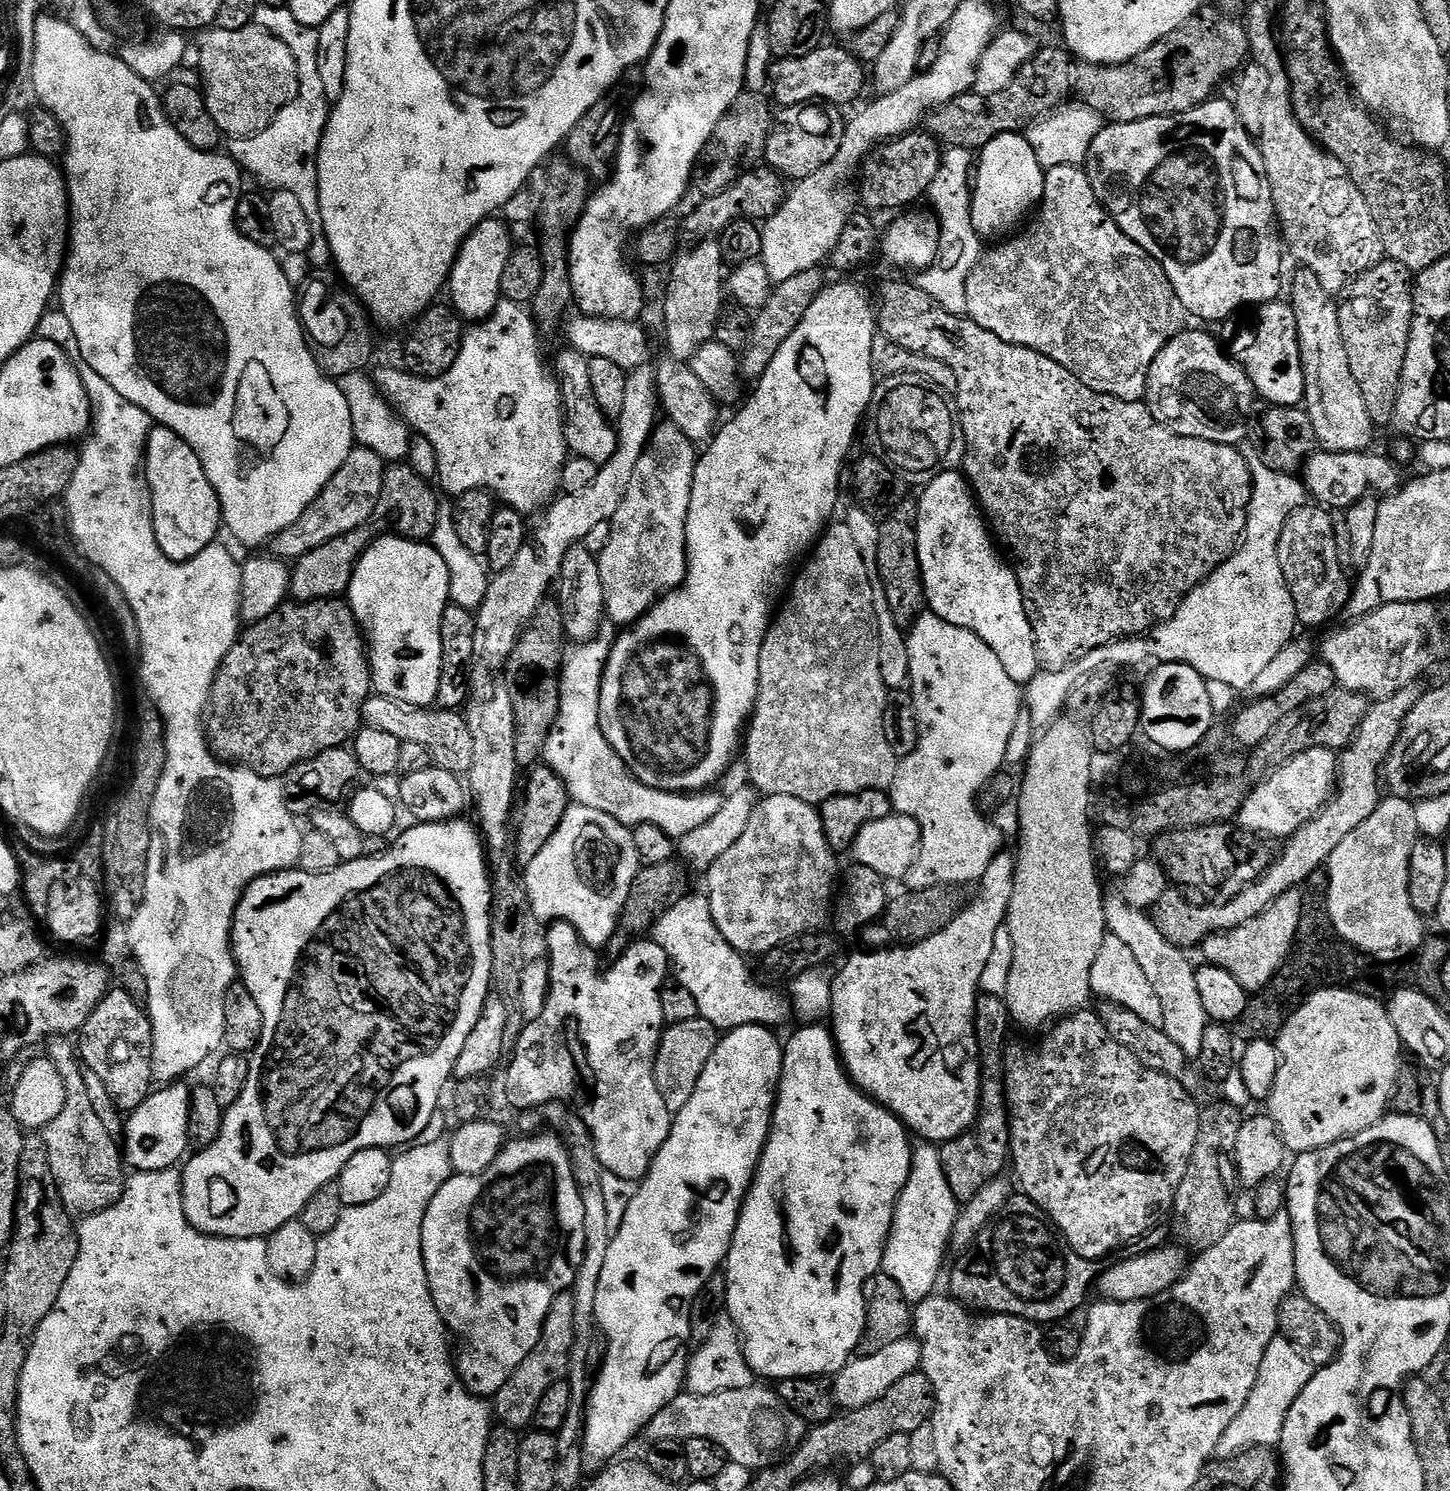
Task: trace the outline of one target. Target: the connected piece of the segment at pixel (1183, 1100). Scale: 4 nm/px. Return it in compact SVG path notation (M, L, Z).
M1081 1010L1063 1017L1047 1033L1048 1037L1037 1048L1009 1047L1004 1057L1004 1093L1008 1099L1008 1121L1010 1122L1010 1164L1016 1167L1020 1188L1041 1208L1039 1211L1054 1225L1057 1232L1067 1240L1078 1255L1093 1262L1100 1262L1103 1256L1111 1254L1123 1244L1139 1241L1152 1228L1161 1223L1164 1215L1173 1211L1176 1191L1192 1162L1194 1142L1198 1142L1198 1128L1201 1105L1196 1105L1193 1093L1186 1091L1181 1084L1174 1082L1166 1074L1144 1068L1126 1046L1110 1038L1110 1030L1100 1021L1099 1015L1092 1010Z

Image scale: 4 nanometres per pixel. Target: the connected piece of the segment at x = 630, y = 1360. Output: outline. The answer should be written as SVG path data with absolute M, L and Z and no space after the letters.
M751 1024L750 1026L742 1026L741 1028L735 1028L733 1032L725 1032L719 1037L714 1054L710 1058L710 1062L706 1062L706 1070L702 1070L702 1078L698 1078L698 1090L694 1090L694 1094L690 1097L690 1102L686 1102L686 1106L682 1106L682 1110L675 1113L672 1121L672 1129L670 1134L666 1138L666 1142L662 1146L662 1150L658 1150L658 1154L654 1158L654 1162L650 1166L648 1175L643 1180L639 1181L636 1193L634 1194L634 1202L630 1202L630 1210L626 1210L626 1218L622 1218L622 1226L618 1231L612 1234L612 1241L610 1242L610 1250L606 1250L606 1263L602 1269L602 1278L598 1278L598 1298L596 1299L596 1322L599 1331L603 1333L609 1340L609 1349L606 1350L606 1356L604 1364L598 1369L594 1376L594 1383L590 1388L590 1395L588 1398L588 1406L586 1409L586 1415L584 1417L584 1434L582 1437L582 1449L584 1448L584 1456L592 1464L600 1464L599 1466L607 1465L609 1462L615 1461L617 1457L621 1455L620 1451L635 1438L636 1435L643 1433L648 1427L648 1423L657 1416L663 1408L674 1399L674 1397L681 1395L682 1389L685 1387L685 1376L688 1370L688 1361L690 1357L690 1348L688 1350L689 1341L692 1340L692 1330L694 1327L694 1319L692 1320L692 1307L696 1304L696 1295L703 1290L708 1284L708 1279L715 1274L716 1271L721 1271L722 1265L727 1261L728 1251L732 1245L732 1239L734 1238L734 1230L736 1229L736 1223L740 1217L740 1208L744 1205L744 1200L748 1197L748 1189L752 1187L752 1179L756 1176L756 1167L760 1165L760 1156L764 1152L764 1147L768 1141L768 1135L772 1132L772 1112L776 1108L776 1094L780 1091L780 1075L784 1069L784 1049L782 1047L782 1040L773 1029L763 1028L761 1024Z

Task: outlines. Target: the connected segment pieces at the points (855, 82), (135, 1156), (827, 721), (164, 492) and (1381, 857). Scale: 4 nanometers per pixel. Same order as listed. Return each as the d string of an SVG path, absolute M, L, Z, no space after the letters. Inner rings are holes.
M847 47L815 48L802 58L777 59L770 69L770 92L781 109L793 108L799 104L823 102L829 106L852 104L864 88L865 65Z
M177 1082L153 1091L146 1102L142 1102L142 1106L138 1106L127 1117L122 1152L129 1169L138 1172L166 1170L176 1168L185 1159L184 1151L190 1148L188 1123L192 1113L192 1094L189 1085L186 1085Z
M832 522L825 527L818 543L815 545L814 551L807 557L808 565L800 572L800 577L796 581L793 579L792 593L788 596L788 601L784 604L784 609L779 609L778 615L769 623L768 633L766 638L762 642L762 658L760 659L760 693L756 699L756 710L750 720L750 727L746 732L746 752L748 748L748 776L750 779L751 787L755 788L757 793L763 794L765 797L770 795L786 795L791 798L801 799L802 802L819 806L825 804L830 798L835 796L853 796L858 794L862 790L888 790L891 789L894 778L896 777L896 765L898 758L894 754L894 750L890 746L888 741L888 735L886 734L886 726L884 725L884 718L888 715L888 701L890 699L890 689L886 686L886 682L882 678L882 662L880 661L880 634L882 631L881 617L876 617L876 594L878 598L878 592L872 589L872 580L874 582L873 573L868 573L868 566L870 570L869 561L862 554L862 550L858 550L858 542L854 542L854 534L850 534L850 526L847 522Z
M153 427L148 450L144 453L142 475L152 495L152 524L156 528L158 546L166 558L181 564L217 543L220 528L222 532L220 499L210 478L206 478L202 462L198 462L198 454L190 450L177 432Z
M1393 795L1381 799L1378 810L1374 810L1374 814L1370 814L1370 818L1366 818L1366 822L1354 830L1354 834L1349 834L1338 845L1338 850L1334 850L1326 865L1326 907L1338 934L1373 958L1380 958L1383 952L1415 953L1426 939L1425 917L1414 910L1414 902L1410 900L1410 854L1421 835L1415 810L1416 805L1410 800Z

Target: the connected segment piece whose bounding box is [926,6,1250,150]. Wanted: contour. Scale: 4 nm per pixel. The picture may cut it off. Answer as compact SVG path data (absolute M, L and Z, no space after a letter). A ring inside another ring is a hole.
M1201 7L1189 20L1182 22L1178 30L1166 34L1166 38L1154 42L1154 46L1150 46L1125 64L1091 64L1076 59L1063 47L1041 47L1032 60L1026 62L1026 66L1022 66L1022 70L1012 79L1010 86L1006 86L1006 90L998 90L989 96L979 96L973 90L928 113L927 131L935 136L941 145L948 148L979 150L1002 134L1023 133L1029 124L1036 123L1071 100L1088 105L1099 112L1105 121L1118 124L1186 114L1204 101L1213 99L1215 92L1212 91L1223 82L1224 76L1231 77L1249 59L1248 30L1236 19L1235 15L1224 12L1221 8Z

